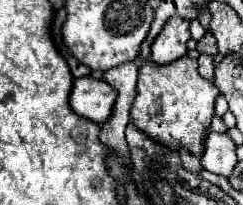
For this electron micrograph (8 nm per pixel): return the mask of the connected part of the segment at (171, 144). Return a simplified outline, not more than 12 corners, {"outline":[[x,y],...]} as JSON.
{"outline":[[183,56],[139,68],[131,120],[201,156],[219,90]]}

